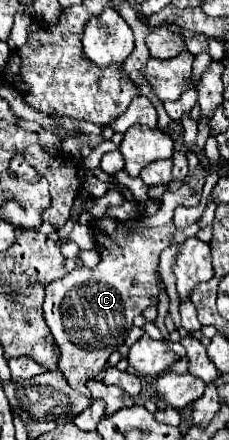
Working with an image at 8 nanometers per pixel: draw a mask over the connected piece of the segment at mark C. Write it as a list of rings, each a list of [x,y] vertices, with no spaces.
[[[99,218],[93,224],[97,252],[101,262],[95,268],[77,266],[67,276],[45,286],[43,316],[51,336],[59,348],[57,368],[73,390],[89,396],[87,382],[97,378],[107,364],[107,358],[125,344],[133,318],[147,306],[159,304],[159,254],[171,246],[175,236],[173,224],[129,232],[125,223],[113,218]]]

